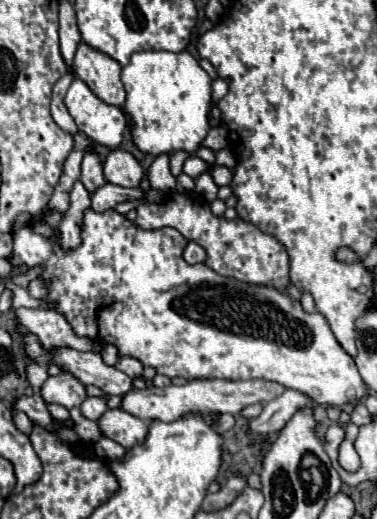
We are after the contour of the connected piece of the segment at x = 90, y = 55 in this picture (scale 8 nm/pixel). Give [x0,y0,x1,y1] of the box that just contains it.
[73,42,125,110]

